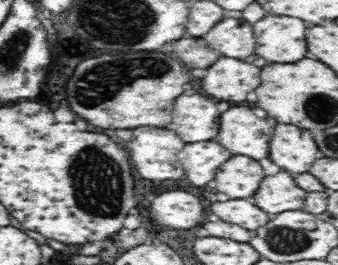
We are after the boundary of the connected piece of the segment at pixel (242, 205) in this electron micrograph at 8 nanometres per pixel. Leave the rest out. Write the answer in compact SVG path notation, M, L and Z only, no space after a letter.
M228 199L227 201L211 202L209 209L221 220L238 224L247 230L257 230L271 220L269 213L261 210L252 200Z

